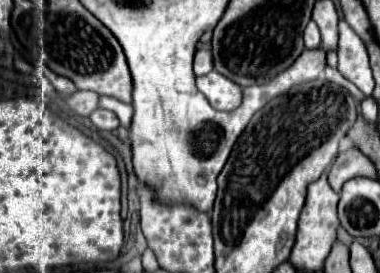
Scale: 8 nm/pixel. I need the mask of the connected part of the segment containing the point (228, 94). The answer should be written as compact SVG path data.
M217 70L199 76L197 88L217 110L235 110L241 104L241 86L221 76Z

